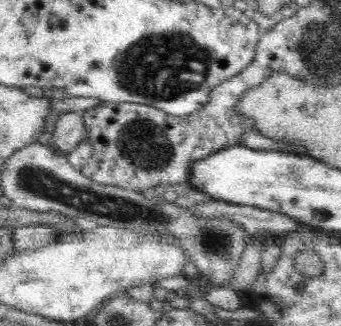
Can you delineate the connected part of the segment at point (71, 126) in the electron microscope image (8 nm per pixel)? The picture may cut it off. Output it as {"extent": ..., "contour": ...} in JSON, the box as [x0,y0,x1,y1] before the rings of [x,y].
{"extent":[51,111,90,153],"contour":[[[69,111],[57,117],[51,133],[53,147],[70,153],[79,142],[88,138],[90,132],[82,115],[79,115],[78,111]]]}

